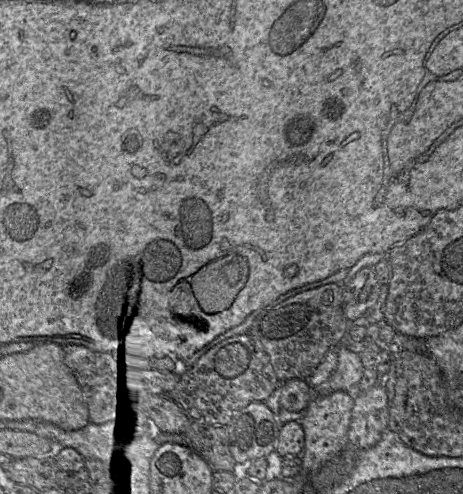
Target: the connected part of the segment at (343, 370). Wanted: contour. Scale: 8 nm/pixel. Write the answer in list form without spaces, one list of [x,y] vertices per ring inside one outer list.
[[[345,345],[339,346],[338,364],[331,378],[314,389],[313,399],[316,395],[328,395],[336,391],[353,391],[359,385],[365,368],[362,365],[360,354],[350,351]]]

